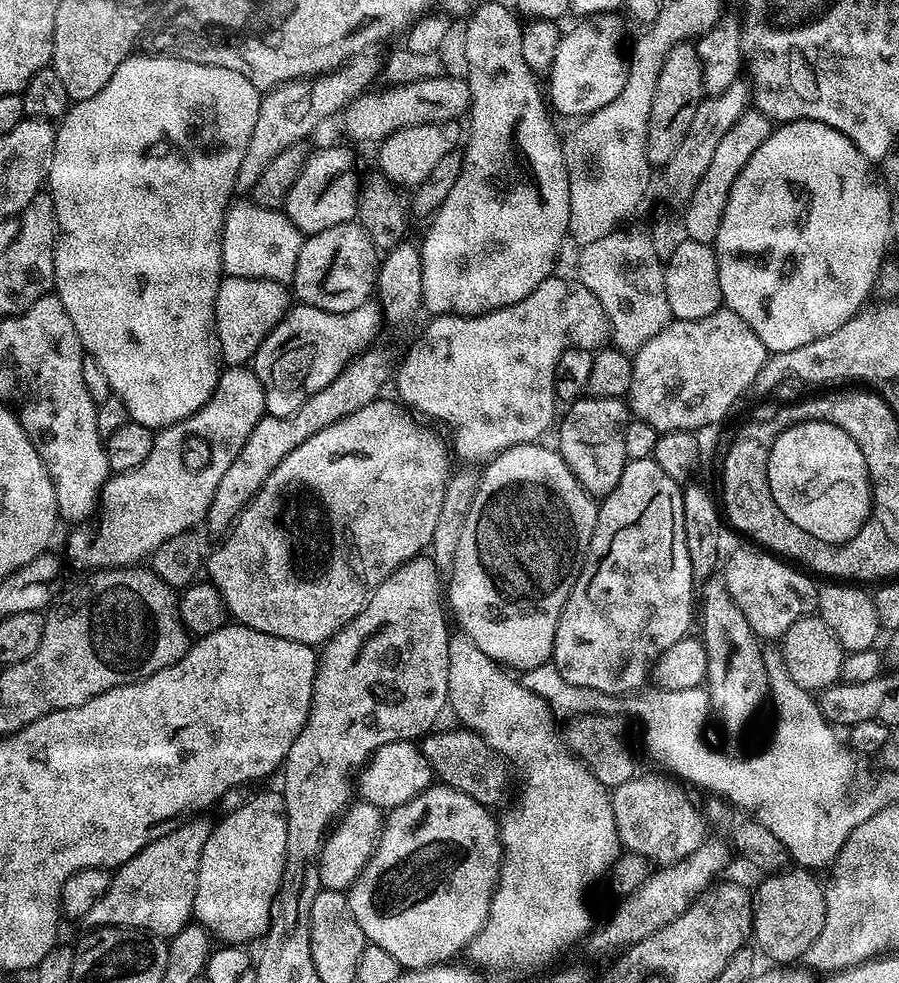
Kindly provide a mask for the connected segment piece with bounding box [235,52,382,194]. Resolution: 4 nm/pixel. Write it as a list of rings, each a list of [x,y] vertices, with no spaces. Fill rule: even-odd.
[[[365,53],[353,57],[348,63],[315,77],[310,83],[307,81],[290,80],[278,87],[267,91],[262,97],[259,106],[258,119],[254,124],[254,131],[251,134],[250,142],[246,146],[246,154],[243,156],[239,172],[235,179],[236,192],[242,194],[251,193],[253,186],[258,182],[263,170],[270,166],[270,162],[286,150],[286,147],[297,144],[300,140],[311,137],[311,133],[328,117],[343,111],[357,96],[361,95],[371,84],[369,84],[380,72],[381,62],[373,53]]]

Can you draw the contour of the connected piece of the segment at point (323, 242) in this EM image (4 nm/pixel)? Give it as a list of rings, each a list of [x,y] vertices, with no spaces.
[[[349,222],[330,226],[330,230],[311,233],[305,239],[298,254],[290,288],[301,304],[309,304],[323,312],[349,312],[373,299],[377,291],[377,275],[376,245],[359,223]]]

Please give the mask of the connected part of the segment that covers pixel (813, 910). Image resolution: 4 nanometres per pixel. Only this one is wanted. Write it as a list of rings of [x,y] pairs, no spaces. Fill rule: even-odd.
[[[785,870],[768,874],[752,898],[752,936],[754,944],[780,966],[799,961],[810,950],[810,946],[822,934],[826,922],[826,898],[824,884],[816,881],[811,871]],[[796,871],[796,872],[792,872]],[[764,951],[764,952],[763,952]]]

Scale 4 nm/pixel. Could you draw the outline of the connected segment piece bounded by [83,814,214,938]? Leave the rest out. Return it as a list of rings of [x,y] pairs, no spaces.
[[[196,814],[185,819],[174,830],[150,842],[130,862],[112,872],[112,881],[98,902],[83,918],[85,925],[96,928],[139,928],[153,936],[171,938],[179,934],[193,919],[192,907],[198,886],[198,866],[202,862],[202,846],[214,827],[207,815]]]

